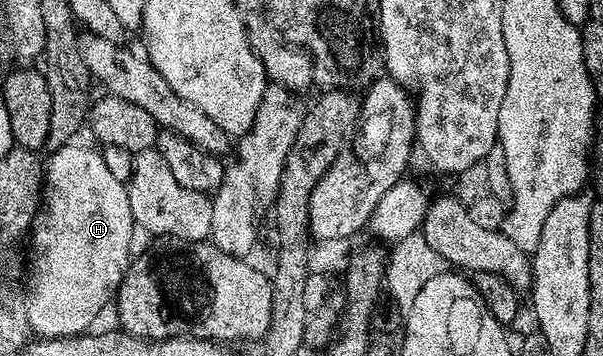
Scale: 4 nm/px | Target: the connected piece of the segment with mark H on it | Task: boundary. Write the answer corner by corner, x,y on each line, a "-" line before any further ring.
76,146
51,152
49,159
52,160
47,160
43,182
46,205
35,212
34,230
30,235
30,295
34,301
28,305
28,326
37,336
46,339
87,332
100,310
107,303
109,306
130,262
133,218
126,183
110,173
106,161
98,157
96,151

